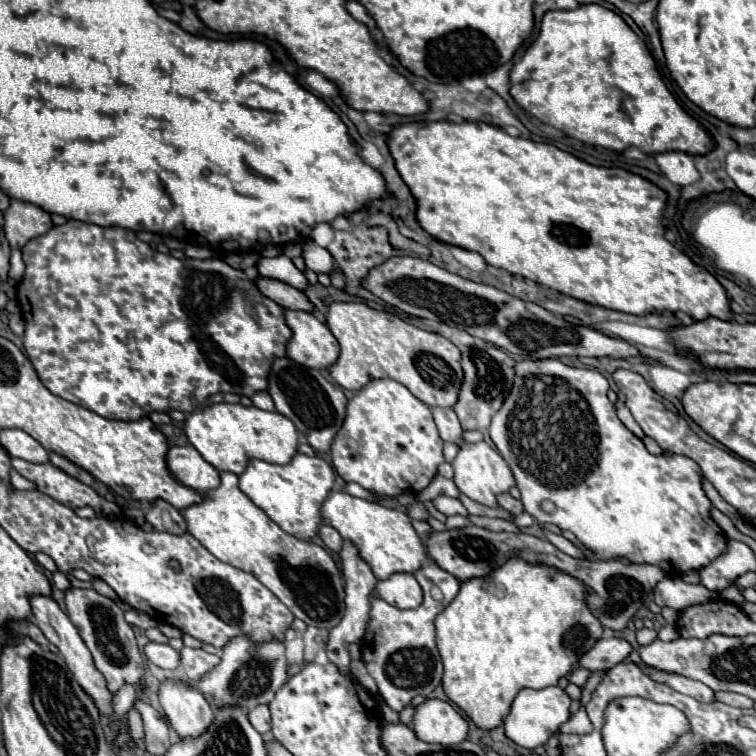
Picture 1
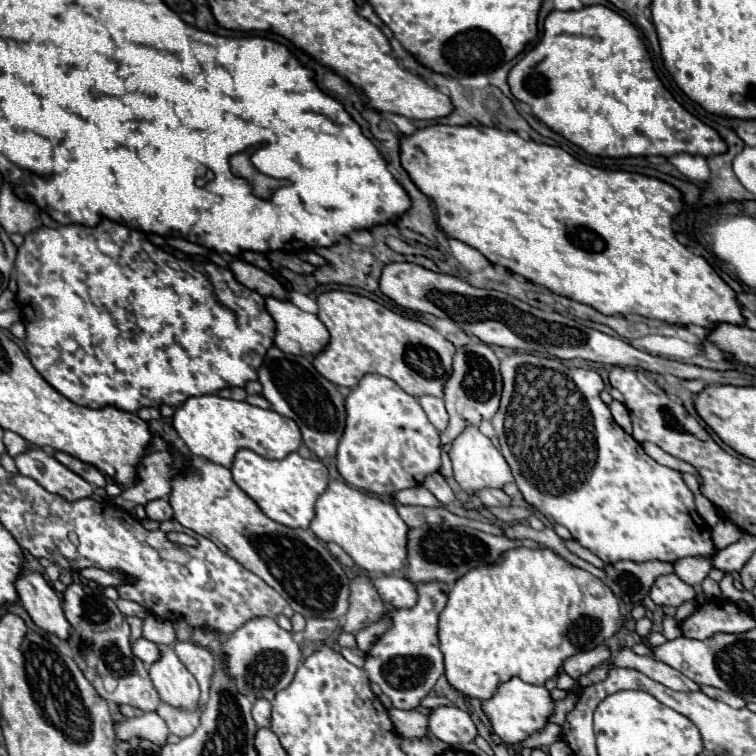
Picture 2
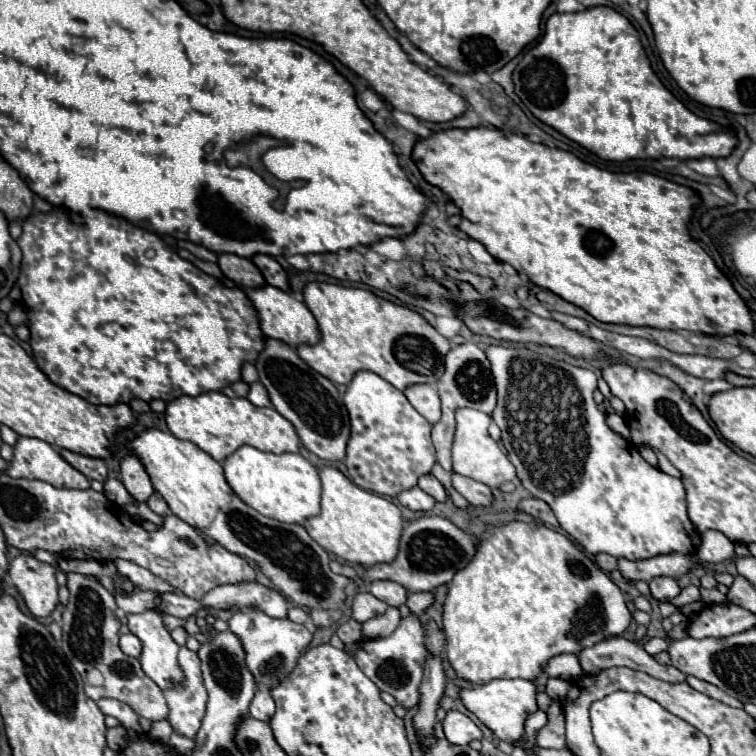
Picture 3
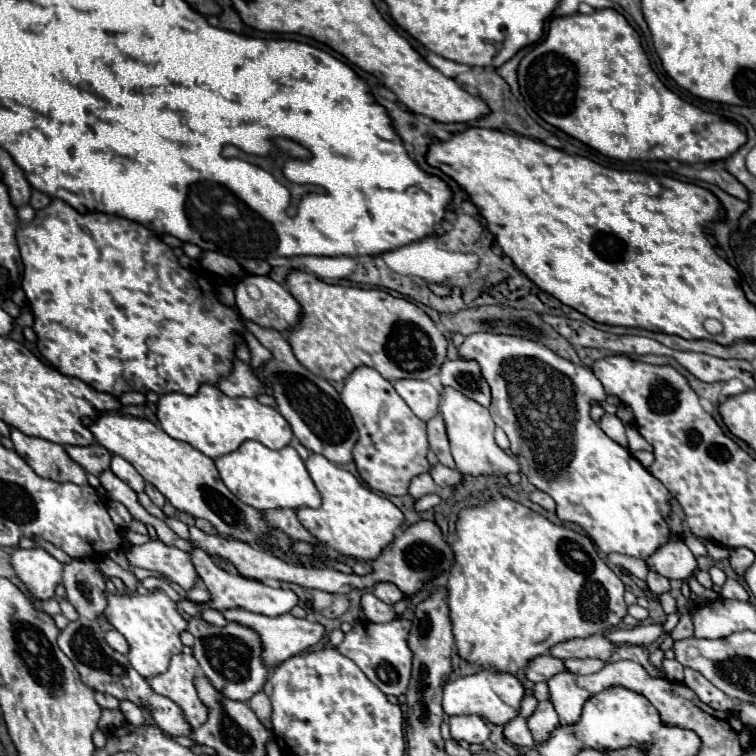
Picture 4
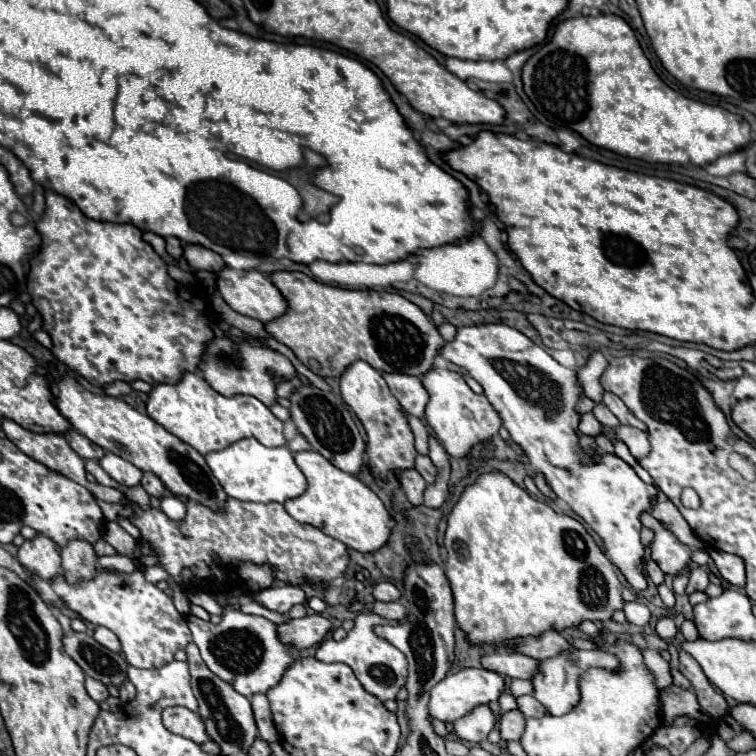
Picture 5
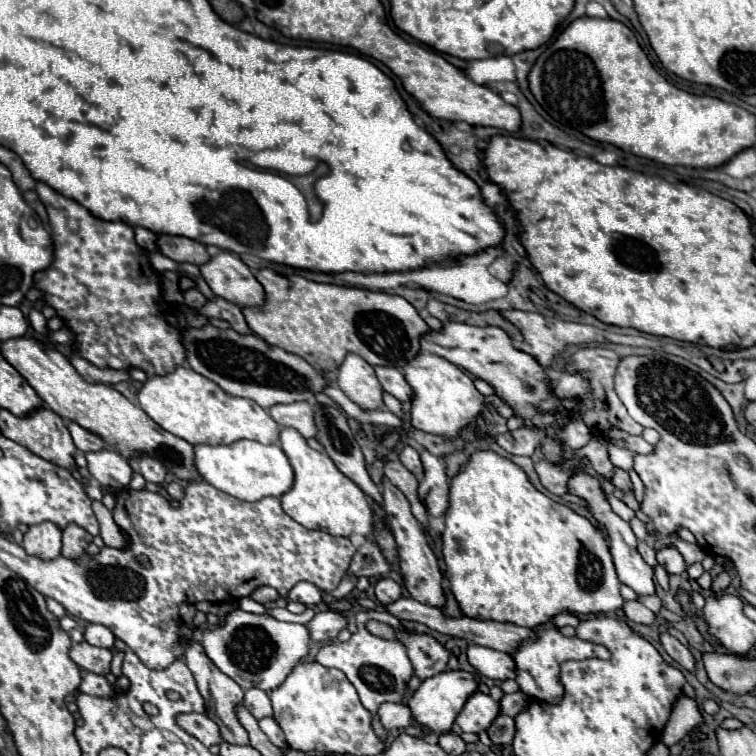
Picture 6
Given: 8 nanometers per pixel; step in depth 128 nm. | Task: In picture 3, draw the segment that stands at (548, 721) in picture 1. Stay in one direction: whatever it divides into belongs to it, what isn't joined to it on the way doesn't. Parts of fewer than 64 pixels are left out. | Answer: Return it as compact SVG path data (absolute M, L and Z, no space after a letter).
M490 680L474 688L458 690L458 698L468 712L472 712L480 722L484 722L500 740L514 742L524 734L524 720L528 714L536 712L536 686L530 680Z

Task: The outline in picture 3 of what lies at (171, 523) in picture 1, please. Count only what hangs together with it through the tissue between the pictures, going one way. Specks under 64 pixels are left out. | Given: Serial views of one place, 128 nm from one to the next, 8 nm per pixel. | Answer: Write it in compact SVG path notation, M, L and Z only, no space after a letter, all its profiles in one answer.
M154 492L154 494L148 498L148 506L150 506L150 510L154 510L156 514L162 514L162 516L168 514L168 504L166 504L166 500L164 500L158 492Z

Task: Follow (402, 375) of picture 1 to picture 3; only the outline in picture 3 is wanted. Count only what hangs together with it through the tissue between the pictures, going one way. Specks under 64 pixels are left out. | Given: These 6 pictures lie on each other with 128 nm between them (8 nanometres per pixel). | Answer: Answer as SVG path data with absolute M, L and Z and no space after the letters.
M308 282L304 286L304 304L314 314L320 340L316 344L296 346L298 356L316 372L334 384L348 384L358 370L370 370L394 388L404 390L412 384L436 384L444 374L444 356L450 342L440 336L424 316L376 296L364 288L346 288L328 282Z

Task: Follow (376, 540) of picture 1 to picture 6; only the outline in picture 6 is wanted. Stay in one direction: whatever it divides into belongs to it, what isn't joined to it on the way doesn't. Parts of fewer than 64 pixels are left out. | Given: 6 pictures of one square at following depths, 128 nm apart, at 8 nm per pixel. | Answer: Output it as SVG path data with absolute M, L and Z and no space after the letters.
M294 428L280 430L280 448L288 456L294 468L292 488L280 496L282 508L290 518L294 518L304 528L324 530L332 536L350 536L350 534L372 534L372 508L370 500L360 492L360 488L346 478L330 460L328 454L322 454L308 446L306 438Z

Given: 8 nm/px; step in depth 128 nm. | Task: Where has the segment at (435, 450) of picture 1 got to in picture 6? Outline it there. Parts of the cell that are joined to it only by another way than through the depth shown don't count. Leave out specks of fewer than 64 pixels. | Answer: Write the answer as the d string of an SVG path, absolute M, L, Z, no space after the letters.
M348 354L340 364L336 384L352 402L362 406L364 410L376 410L380 408L380 404L384 404L382 388L376 380L374 368L358 354Z

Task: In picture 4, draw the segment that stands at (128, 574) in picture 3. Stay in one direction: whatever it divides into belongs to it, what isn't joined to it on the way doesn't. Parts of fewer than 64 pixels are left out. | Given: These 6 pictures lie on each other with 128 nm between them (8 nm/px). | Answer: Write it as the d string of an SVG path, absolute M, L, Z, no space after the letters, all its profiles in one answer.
M198 584L196 588L188 590L188 598L196 600L196 602L210 602L210 600L212 600L212 596L210 596L210 592L204 588L204 584Z

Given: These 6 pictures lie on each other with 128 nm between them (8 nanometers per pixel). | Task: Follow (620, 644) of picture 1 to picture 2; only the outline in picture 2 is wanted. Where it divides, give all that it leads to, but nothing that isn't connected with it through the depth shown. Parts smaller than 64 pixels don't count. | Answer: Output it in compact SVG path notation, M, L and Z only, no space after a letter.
M598 646L598 648L594 648L594 650L580 652L580 654L574 654L574 656L566 658L564 664L562 664L562 670L564 670L570 678L578 680L582 674L588 674L594 666L606 662L608 656L610 656L610 650L608 650L606 646Z

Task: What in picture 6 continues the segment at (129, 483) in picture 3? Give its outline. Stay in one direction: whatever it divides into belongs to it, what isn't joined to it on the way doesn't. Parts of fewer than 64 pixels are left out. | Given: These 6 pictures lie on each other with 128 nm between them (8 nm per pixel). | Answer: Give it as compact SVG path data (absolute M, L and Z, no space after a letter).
M100 450L100 452L86 452L88 470L92 478L100 486L108 486L112 490L126 488L132 478L132 468L128 460L124 460L114 450Z

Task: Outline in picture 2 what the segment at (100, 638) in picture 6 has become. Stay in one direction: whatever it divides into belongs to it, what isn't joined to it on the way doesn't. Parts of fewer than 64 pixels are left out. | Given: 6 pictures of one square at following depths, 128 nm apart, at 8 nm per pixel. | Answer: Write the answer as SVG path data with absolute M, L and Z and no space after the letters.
M146 638L132 640L132 652L146 664L152 664L152 660L156 660L156 656L160 656L160 648Z

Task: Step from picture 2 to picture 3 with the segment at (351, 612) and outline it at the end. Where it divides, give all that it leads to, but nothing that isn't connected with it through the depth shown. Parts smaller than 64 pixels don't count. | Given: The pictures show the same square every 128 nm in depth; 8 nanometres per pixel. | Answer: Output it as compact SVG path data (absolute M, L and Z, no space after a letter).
M362 590L356 594L354 604L352 604L352 618L358 622L366 622L378 614L386 612L386 604L382 600L378 600L376 596L372 596L368 590Z

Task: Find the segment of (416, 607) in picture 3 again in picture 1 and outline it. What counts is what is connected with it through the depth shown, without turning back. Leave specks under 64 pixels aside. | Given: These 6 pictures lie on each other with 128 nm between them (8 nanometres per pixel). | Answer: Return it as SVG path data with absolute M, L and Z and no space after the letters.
M428 562L416 570L414 576L424 592L424 602L418 606L418 610L400 610L380 598L374 598L368 632L362 638L362 660L366 670L376 680L380 696L396 712L408 706L418 694L428 698L440 684L442 660L436 648L434 620L452 602L460 588L460 580L448 576L448 572L440 572L440 568L432 568Z

